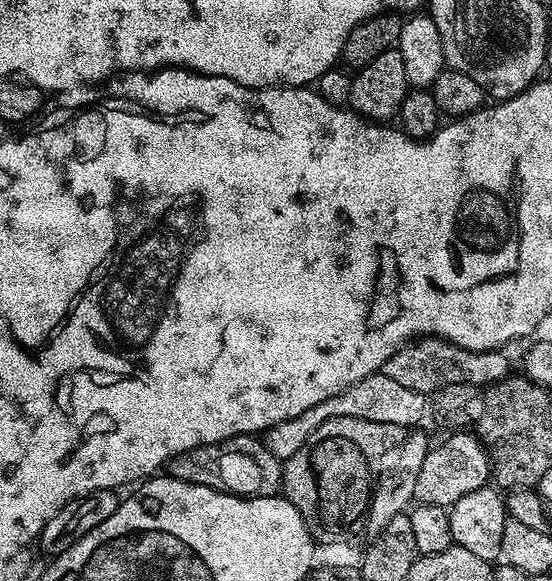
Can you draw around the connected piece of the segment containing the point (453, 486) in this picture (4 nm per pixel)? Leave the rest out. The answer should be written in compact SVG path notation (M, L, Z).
M455 432L439 447L428 449L425 464L417 472L415 502L424 506L445 506L450 508L461 496L477 492L492 481L491 458L487 446L471 432Z

